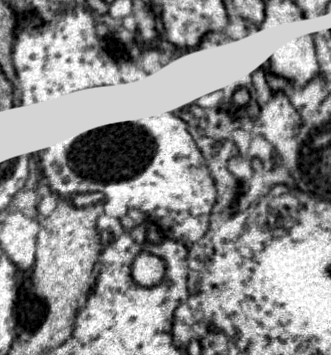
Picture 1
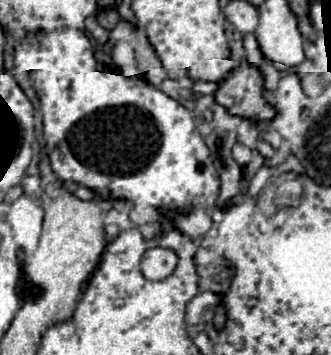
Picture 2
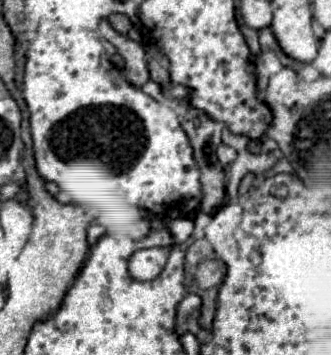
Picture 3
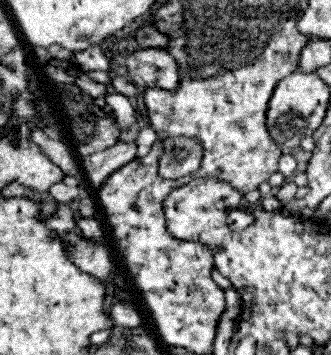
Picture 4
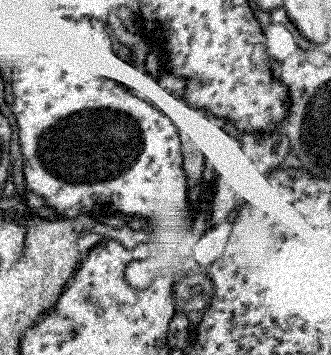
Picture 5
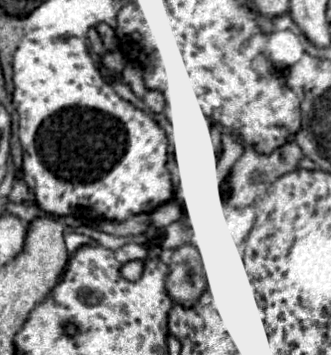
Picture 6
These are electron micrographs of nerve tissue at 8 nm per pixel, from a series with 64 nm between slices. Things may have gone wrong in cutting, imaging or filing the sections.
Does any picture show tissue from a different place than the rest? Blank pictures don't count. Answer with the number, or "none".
4

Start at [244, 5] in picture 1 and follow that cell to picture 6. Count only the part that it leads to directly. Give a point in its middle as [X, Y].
[272, 2]

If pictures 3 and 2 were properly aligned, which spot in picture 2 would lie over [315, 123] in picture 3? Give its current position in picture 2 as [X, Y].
[328, 123]

